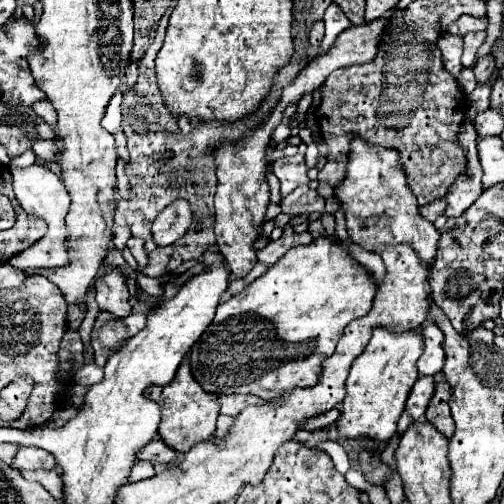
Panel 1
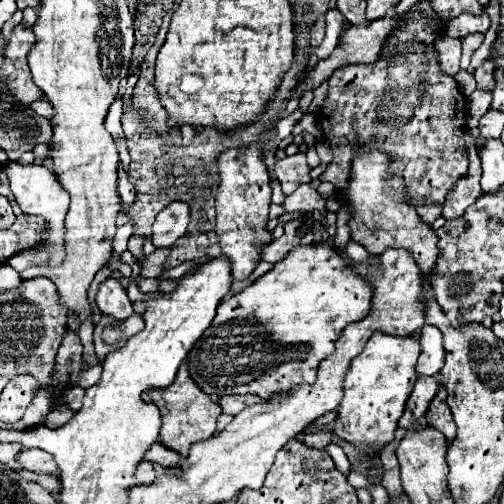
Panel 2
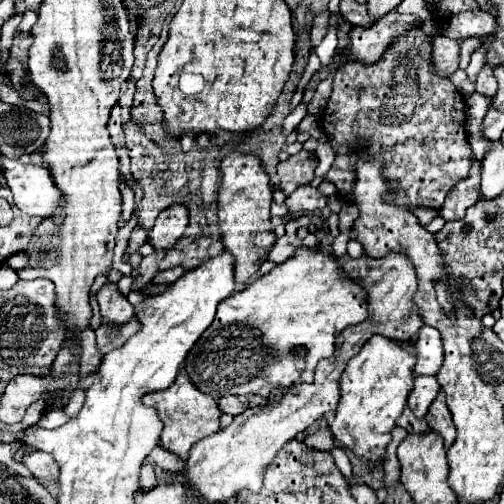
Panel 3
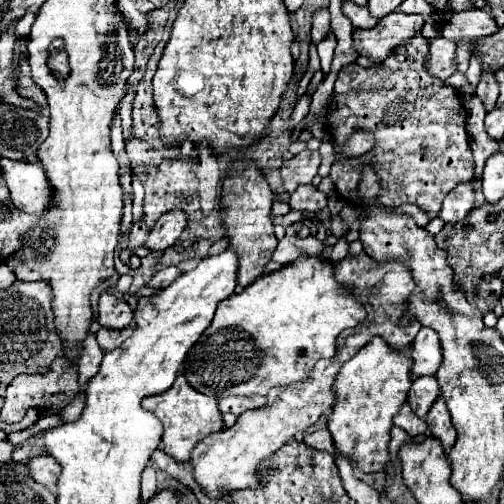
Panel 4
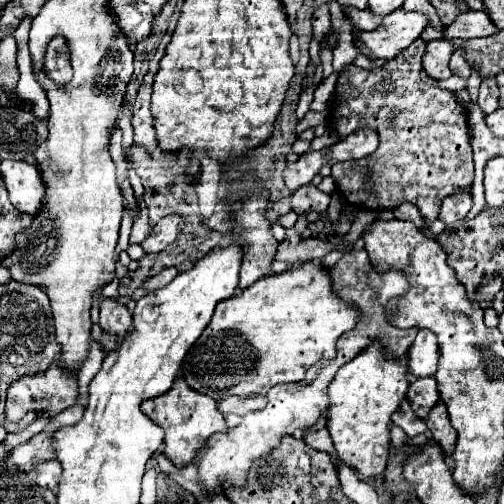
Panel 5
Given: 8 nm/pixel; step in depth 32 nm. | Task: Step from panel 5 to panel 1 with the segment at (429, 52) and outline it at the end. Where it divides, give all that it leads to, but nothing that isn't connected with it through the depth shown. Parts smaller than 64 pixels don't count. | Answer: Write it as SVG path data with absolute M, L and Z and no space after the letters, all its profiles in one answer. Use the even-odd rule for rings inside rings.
M444 34L438 40L438 48L442 52L442 64L444 68L456 78L462 72L462 64L460 64L460 56L462 56L462 38L460 36L450 36Z

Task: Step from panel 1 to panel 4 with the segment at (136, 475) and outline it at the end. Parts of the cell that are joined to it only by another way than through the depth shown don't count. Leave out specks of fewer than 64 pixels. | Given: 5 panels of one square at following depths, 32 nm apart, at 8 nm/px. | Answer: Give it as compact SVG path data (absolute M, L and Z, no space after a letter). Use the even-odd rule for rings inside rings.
M146 466L142 474L142 500L150 500L156 494L156 472L152 466Z

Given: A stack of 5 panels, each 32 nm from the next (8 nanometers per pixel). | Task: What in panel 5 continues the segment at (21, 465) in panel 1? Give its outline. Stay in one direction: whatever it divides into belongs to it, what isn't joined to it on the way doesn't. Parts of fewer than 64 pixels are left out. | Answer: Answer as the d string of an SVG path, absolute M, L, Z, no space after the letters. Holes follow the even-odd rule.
M56 460L38 464L38 472L34 474L36 482L44 484L44 488L48 488L48 490L54 490L58 486L60 476L62 476L62 466Z

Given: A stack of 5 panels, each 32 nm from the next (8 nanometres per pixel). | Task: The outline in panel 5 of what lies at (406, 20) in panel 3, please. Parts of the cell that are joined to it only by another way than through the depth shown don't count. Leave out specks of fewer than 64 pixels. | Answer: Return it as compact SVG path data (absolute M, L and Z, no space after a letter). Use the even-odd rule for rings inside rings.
M396 10L384 16L382 24L384 26L374 32L360 32L358 38L362 38L362 44L370 48L378 58L390 60L420 38L424 28L430 24L430 18L422 12Z

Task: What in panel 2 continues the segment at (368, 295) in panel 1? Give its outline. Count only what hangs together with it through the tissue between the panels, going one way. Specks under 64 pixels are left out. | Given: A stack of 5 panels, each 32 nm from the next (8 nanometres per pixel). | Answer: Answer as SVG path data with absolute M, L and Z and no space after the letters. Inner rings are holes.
M330 244L296 246L282 262L276 262L270 272L242 292L222 300L214 322L194 344L192 352L188 352L188 372L200 390L214 398L224 394L256 394L270 400L274 392L288 390L296 384L314 384L318 364L334 352L334 342L340 332L348 324L368 316L370 298L372 290L368 282L354 274L344 254L336 252ZM254 324L262 326L262 330L254 330Z

